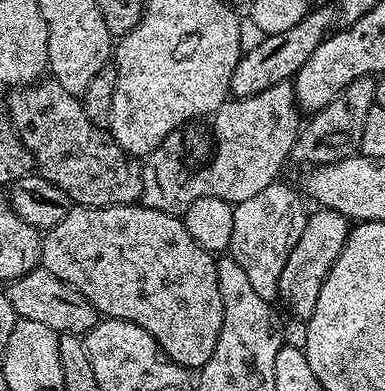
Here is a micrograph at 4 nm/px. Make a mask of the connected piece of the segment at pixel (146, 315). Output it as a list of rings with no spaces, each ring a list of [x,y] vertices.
[[[141,204],[128,206],[75,205],[68,212],[68,216],[64,216],[64,220],[60,220],[60,224],[56,224],[50,230],[45,231],[42,240],[40,266],[41,269],[52,272],[52,276],[72,284],[98,309],[102,318],[119,318],[120,320],[128,320],[132,324],[140,324],[140,328],[144,328],[144,332],[148,332],[148,336],[152,336],[152,340],[156,340],[156,344],[160,344],[160,348],[173,362],[186,367],[191,372],[201,368],[208,360],[208,356],[212,356],[212,348],[216,348],[216,340],[220,336],[220,328],[224,320],[224,304],[220,300],[220,284],[216,280],[218,263],[211,251],[200,248],[200,244],[196,244],[196,240],[192,240],[192,236],[188,236],[188,228],[181,217],[165,214],[159,210],[153,210],[151,206]]]

